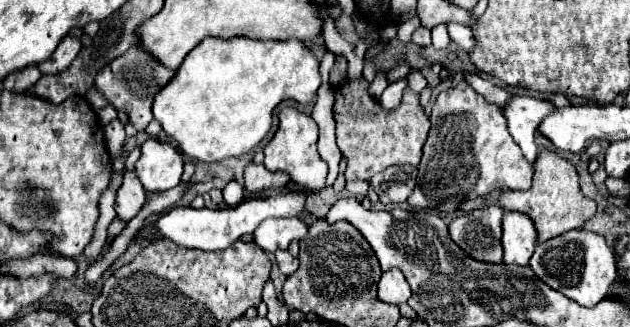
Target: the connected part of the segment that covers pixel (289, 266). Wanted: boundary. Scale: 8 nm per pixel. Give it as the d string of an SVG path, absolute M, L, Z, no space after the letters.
M277 251L275 257L277 257L277 265L279 265L283 275L291 275L299 267L297 257L293 257L289 251Z

